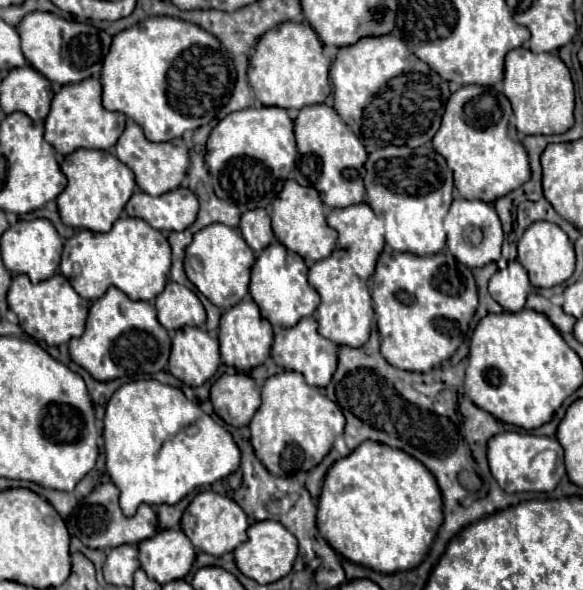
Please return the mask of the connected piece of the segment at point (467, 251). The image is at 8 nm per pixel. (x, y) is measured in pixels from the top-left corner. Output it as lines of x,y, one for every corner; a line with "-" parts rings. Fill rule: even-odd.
454,199
450,205
450,211
444,219
444,229
448,233
448,249
462,261
464,265
470,267
484,267
490,261
500,259
500,249
502,249
502,225
498,219
498,213
492,203
480,201
480,199

